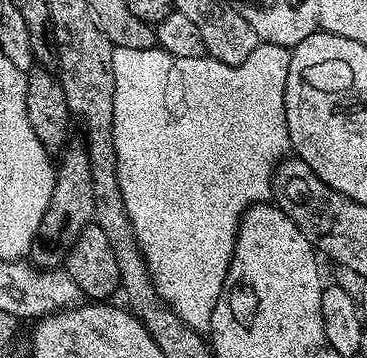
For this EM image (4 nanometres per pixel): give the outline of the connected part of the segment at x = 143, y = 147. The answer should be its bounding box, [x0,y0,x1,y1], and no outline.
[113,44,290,331]

